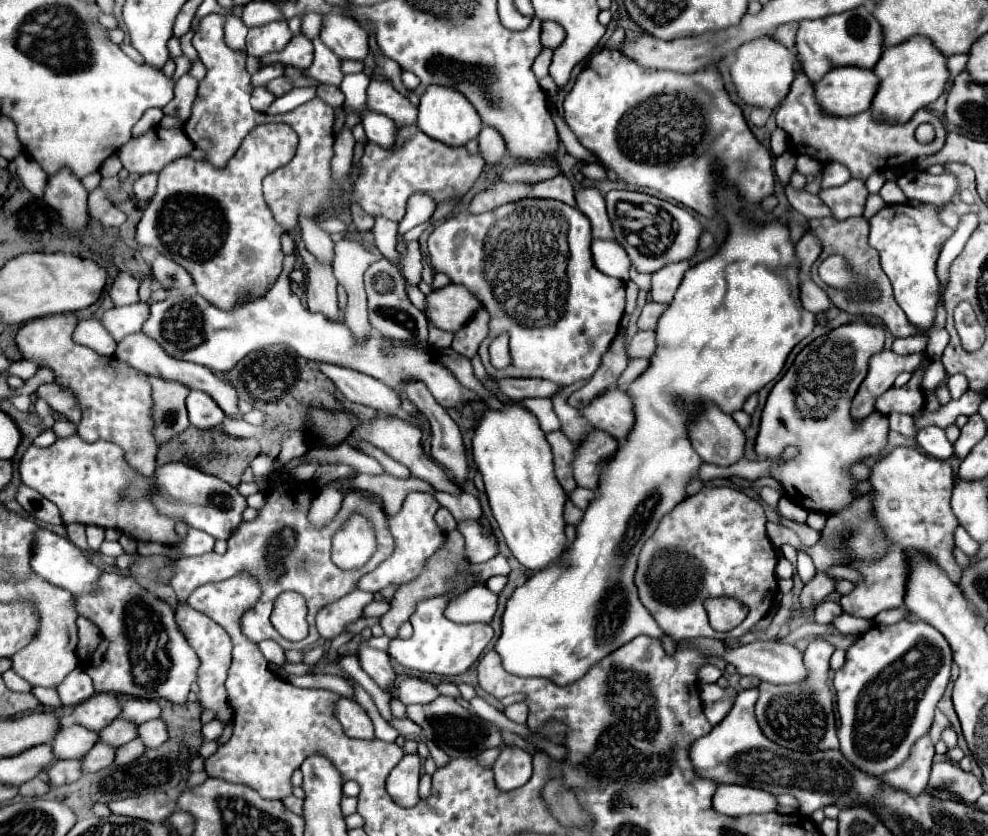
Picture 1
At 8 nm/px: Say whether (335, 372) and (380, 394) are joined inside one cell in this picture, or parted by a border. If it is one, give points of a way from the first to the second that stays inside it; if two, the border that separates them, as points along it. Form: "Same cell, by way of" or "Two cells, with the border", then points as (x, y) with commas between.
Same cell, by way of (360, 389)

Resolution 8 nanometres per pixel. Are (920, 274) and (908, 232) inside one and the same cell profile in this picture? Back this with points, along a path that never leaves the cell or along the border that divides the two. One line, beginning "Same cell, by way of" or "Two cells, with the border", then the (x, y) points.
Same cell, by way of (916, 253)

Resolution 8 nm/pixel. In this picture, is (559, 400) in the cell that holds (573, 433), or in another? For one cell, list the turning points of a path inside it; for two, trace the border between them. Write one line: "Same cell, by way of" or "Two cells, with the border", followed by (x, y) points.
Same cell, by way of (568, 417)

